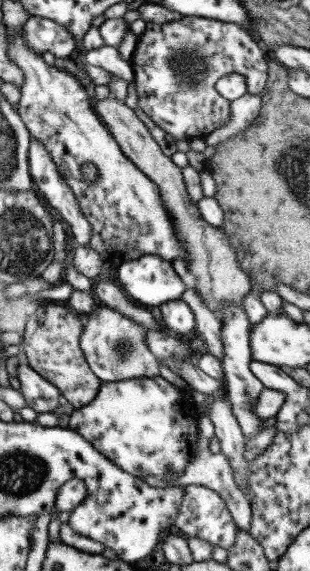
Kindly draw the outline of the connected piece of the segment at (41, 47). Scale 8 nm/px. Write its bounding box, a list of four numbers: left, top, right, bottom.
[20,16,75,57]

